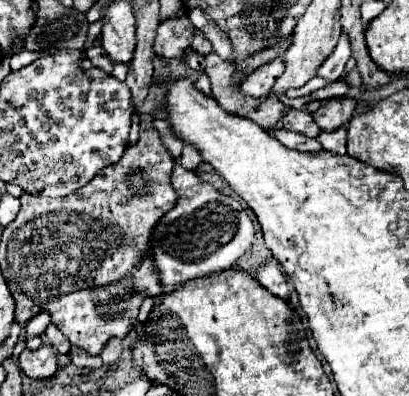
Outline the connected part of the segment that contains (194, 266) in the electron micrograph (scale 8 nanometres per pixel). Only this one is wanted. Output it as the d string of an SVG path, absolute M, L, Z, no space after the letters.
M179 164L173 168L171 182L181 198L153 230L155 268L161 274L165 292L171 292L175 286L189 280L231 268L255 242L253 222L239 200L217 192L211 184L201 182L195 172L189 172Z

